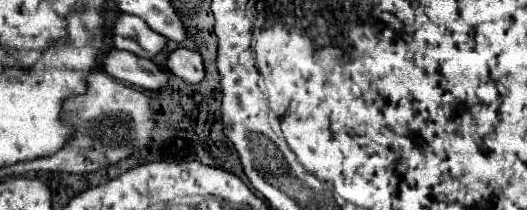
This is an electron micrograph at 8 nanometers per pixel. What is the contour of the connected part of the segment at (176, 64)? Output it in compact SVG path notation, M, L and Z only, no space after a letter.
M177 48L177 50L169 52L167 58L163 60L163 64L159 64L159 66L163 70L167 70L169 74L185 80L187 84L197 84L205 76L201 54L195 50L187 50L187 48Z

